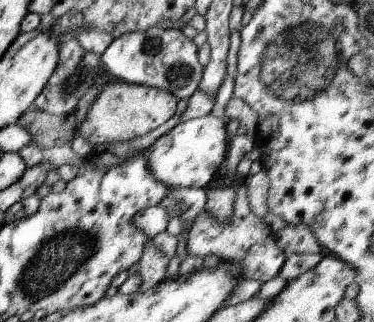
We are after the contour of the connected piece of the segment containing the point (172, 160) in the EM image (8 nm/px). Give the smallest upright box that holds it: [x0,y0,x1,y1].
[143,113,227,189]

